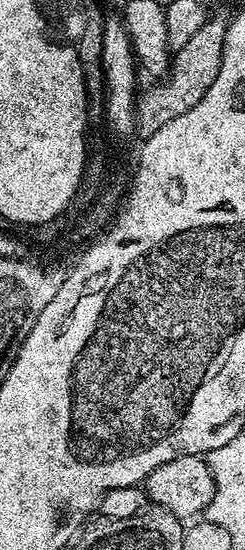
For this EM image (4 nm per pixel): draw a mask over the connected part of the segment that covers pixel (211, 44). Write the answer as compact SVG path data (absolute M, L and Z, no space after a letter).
M209 16L202 27L182 48L171 54L168 72L159 78L149 89L141 88L135 98L135 116L138 118L138 133L141 138L154 135L158 127L170 123L170 119L178 119L178 115L186 115L206 91L210 91L210 83L218 79L218 67L222 67L222 43L226 39L229 18Z

